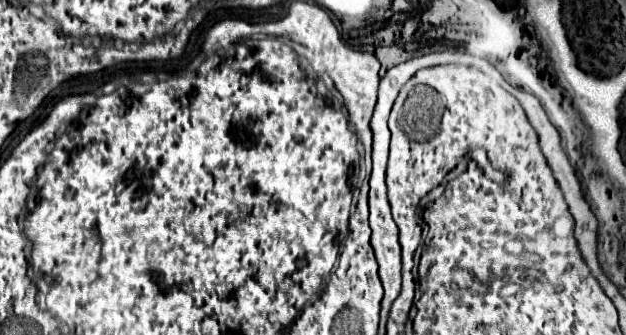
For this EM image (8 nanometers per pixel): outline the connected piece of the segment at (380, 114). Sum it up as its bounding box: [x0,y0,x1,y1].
[373,49,447,145]

